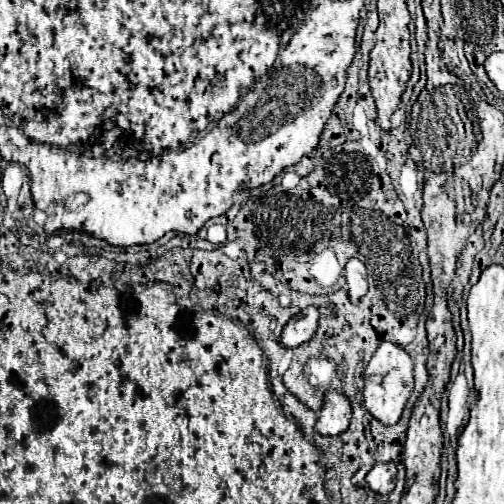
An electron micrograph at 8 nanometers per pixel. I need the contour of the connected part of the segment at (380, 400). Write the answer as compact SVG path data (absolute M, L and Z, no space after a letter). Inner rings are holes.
M382 342L378 346L378 350L374 352L370 364L364 370L364 382L366 382L364 406L376 420L380 420L386 426L392 426L400 420L402 410L412 394L412 388L414 388L412 368L414 368L412 358L400 346L396 346L392 342Z

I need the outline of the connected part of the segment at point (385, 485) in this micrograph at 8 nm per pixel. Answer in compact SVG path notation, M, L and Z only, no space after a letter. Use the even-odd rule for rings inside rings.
M382 462L366 474L366 482L376 494L390 494L396 486L396 472L398 470L394 462Z

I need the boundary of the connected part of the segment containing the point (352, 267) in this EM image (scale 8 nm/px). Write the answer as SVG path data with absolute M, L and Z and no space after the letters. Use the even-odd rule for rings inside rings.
M350 258L346 268L344 268L344 278L346 278L346 284L348 284L348 294L350 294L350 300L358 302L368 286L366 286L366 266L362 260L358 258Z

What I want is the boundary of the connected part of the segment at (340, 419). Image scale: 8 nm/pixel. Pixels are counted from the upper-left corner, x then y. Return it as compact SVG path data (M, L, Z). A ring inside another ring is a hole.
M326 390L324 404L318 412L316 430L324 436L336 436L348 428L350 418L352 418L352 408L350 408L350 402L344 396L344 392Z

